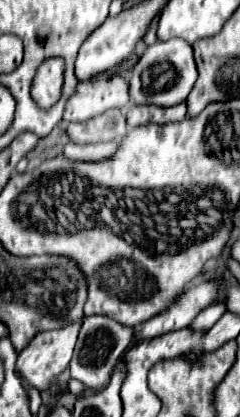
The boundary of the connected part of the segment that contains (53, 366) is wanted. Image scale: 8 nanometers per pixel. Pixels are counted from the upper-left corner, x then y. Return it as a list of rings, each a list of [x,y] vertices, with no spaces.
[[[71,325],[39,333],[29,347],[19,353],[17,371],[29,381],[29,385],[43,391],[69,367],[77,341],[77,329],[77,325]]]

